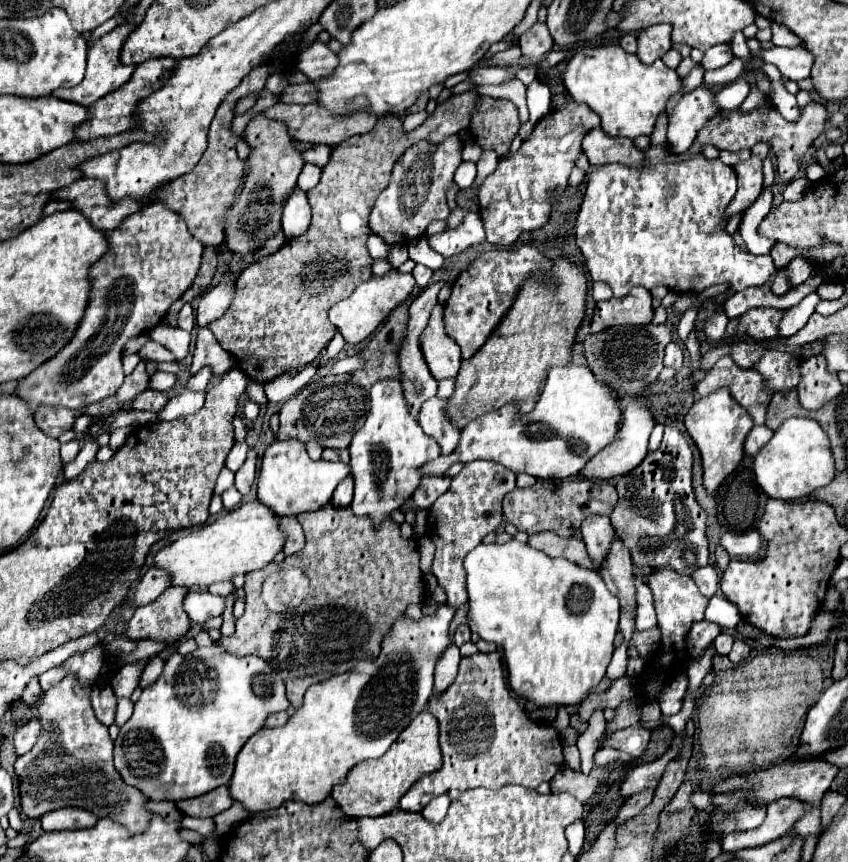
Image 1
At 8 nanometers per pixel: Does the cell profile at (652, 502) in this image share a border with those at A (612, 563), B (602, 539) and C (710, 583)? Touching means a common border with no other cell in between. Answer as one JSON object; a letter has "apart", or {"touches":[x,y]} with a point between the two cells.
{"A":{"touches":[628,551]},"B":{"touches":[612,525]},"C":{"touches":[698,568]}}

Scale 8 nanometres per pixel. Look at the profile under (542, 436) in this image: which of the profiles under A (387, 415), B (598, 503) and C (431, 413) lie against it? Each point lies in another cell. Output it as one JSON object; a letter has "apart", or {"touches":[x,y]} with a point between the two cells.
{"A":{"touches":[428,461]},"B":{"touches":[558,479]},"C":{"touches":[456,445]}}

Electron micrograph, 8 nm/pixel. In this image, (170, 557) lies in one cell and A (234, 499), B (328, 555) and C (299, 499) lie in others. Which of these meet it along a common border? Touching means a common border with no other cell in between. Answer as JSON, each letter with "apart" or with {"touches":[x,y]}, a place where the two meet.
{"A":{"touches":[234,507]},"B":{"touches":[259,568]},"C":{"touches":[268,507]}}

